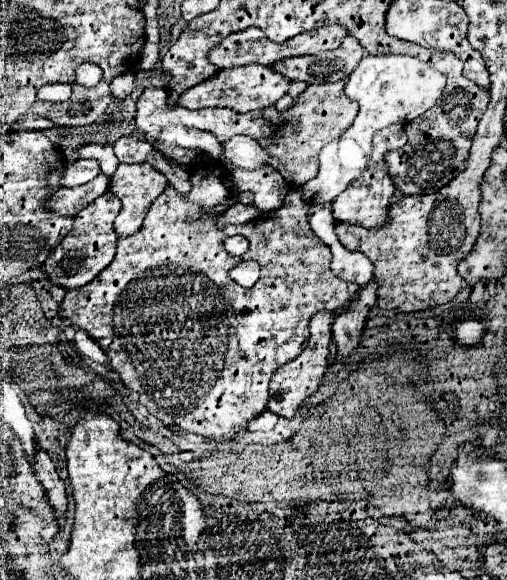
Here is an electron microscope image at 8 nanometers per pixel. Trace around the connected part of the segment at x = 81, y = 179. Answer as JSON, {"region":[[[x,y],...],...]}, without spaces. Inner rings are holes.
{"region":[[[76,160],[66,166],[60,186],[72,188],[94,180],[100,174],[100,164],[96,160]]]}

